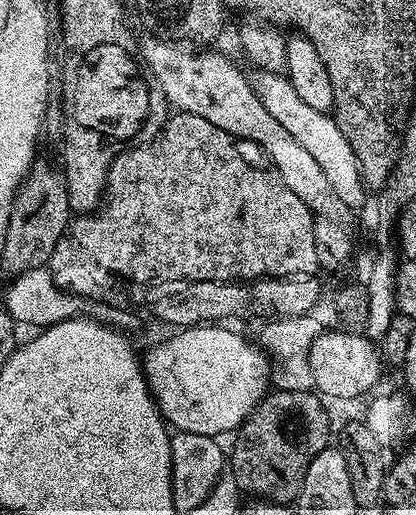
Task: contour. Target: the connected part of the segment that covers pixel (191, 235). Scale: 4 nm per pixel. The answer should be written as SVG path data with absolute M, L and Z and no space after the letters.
M174 112L165 122L161 136L138 149L128 149L121 153L109 165L109 180L105 183L103 204L92 215L77 215L69 222L69 228L59 239L55 251L48 263L49 274L53 282L62 291L73 293L77 297L85 297L95 301L104 301L109 292L117 285L117 280L134 281L137 285L149 285L152 281L223 281L226 283L252 283L258 279L274 277L303 277L314 272L313 255L313 222L315 213L283 183L279 171L267 164L267 158L260 147L253 141L242 141L232 137L223 127L215 127L215 123L207 123L207 119L199 119L199 115Z

